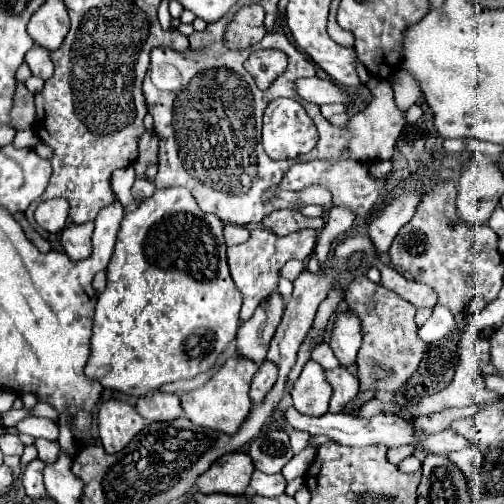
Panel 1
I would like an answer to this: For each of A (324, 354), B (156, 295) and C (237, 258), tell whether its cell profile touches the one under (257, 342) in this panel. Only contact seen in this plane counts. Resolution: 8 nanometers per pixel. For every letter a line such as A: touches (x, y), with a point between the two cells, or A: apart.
A: apart
B: touches (237, 330)
C: touches (257, 306)

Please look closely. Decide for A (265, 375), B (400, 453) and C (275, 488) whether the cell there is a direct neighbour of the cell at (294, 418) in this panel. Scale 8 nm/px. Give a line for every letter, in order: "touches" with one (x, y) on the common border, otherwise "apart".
A: apart
B: touches (402, 445)
C: apart

